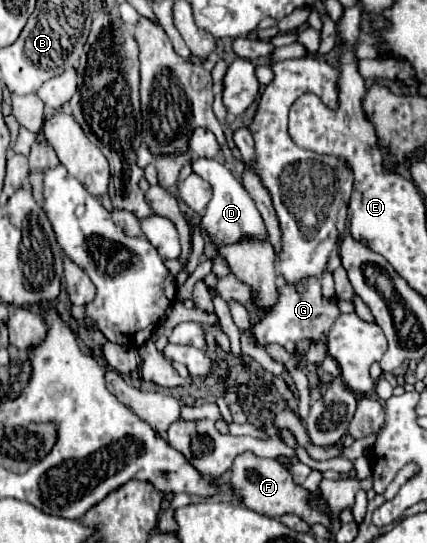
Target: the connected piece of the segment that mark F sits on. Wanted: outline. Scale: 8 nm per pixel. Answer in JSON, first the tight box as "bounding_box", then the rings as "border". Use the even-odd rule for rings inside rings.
{"bounding_box":[230,451,330,525],"border":[[[250,451],[238,455],[234,459],[234,465],[232,465],[232,477],[230,477],[230,483],[238,489],[240,497],[242,497],[242,505],[244,507],[250,507],[258,513],[264,513],[268,517],[276,517],[276,515],[286,515],[286,513],[294,513],[298,517],[306,517],[306,523],[308,525],[316,525],[316,523],[322,523],[322,525],[330,525],[330,517],[320,513],[315,507],[311,506],[310,491],[306,491],[302,485],[298,485],[290,471],[280,465],[276,459],[264,459],[264,457],[258,457]]]}

